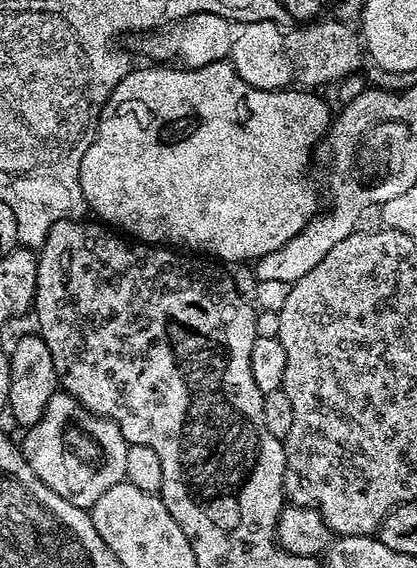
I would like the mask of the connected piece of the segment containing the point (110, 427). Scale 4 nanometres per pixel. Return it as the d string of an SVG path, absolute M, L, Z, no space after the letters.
M58 390L53 393L53 397L47 402L45 413L39 418L39 422L28 425L25 441L20 441L19 451L25 460L31 466L31 470L40 480L51 490L55 490L55 494L59 494L59 498L67 498L67 502L71 502L71 506L79 506L86 510L92 509L95 502L99 502L99 498L103 498L103 494L107 494L107 490L111 490L111 486L122 483L126 480L128 483L139 486L139 490L147 490L154 494L160 493L161 483L163 482L163 462L159 458L159 454L155 454L155 450L151 450L151 446L143 446L142 444L130 444L128 440L123 438L123 434L119 430L119 426L114 420L108 420L106 416L95 416L89 412L76 398L69 395L64 390Z

